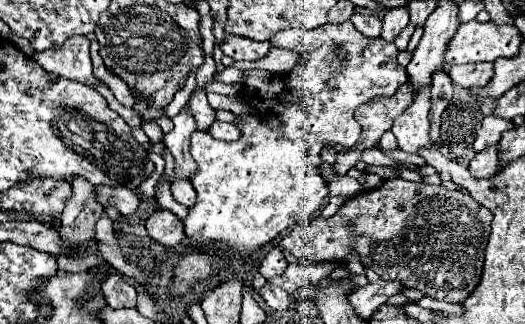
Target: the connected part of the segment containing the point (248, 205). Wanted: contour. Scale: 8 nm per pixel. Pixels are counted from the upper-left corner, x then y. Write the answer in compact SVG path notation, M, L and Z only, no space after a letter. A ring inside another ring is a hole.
M349 20L347 24L325 24L325 26L319 26L315 30L299 30L299 28L291 28L291 30L281 30L277 32L273 38L271 38L271 44L275 48L287 48L287 50L293 50L297 54L297 66L289 72L289 74L275 74L275 72L267 72L267 70L247 70L245 72L245 80L243 80L243 88L245 88L245 94L251 96L251 98L245 98L251 112L245 112L245 114L239 114L235 126L239 128L241 132L241 138L235 140L235 142L225 142L225 140L215 140L213 136L199 136L199 130L191 134L191 158L195 160L197 164L197 172L191 174L191 184L195 186L197 190L197 202L195 206L189 208L189 216L185 218L185 234L187 238L191 240L191 250L185 252L185 256L179 260L177 268L175 268L175 280L173 284L169 286L169 296L183 296L193 284L197 282L203 282L203 280L209 280L221 264L225 264L229 260L229 256L235 256L235 258L241 258L243 254L251 252L251 250L257 250L259 246L267 244L269 240L273 240L279 232L295 226L297 222L301 220L309 220L321 206L323 206L323 200L329 196L329 184L323 180L321 172L319 172L319 166L321 166L321 150L323 148L333 148L335 144L341 144L341 146L353 146L357 140L359 140L359 134L361 134L361 126L357 124L353 112L363 104L363 102L369 102L371 98L379 98L379 96L391 96L395 94L397 86L403 84L405 80L405 68L397 62L397 46L395 44L389 44L389 42L383 42L381 38L371 38L371 36L363 36ZM267 116L273 116L281 122L281 126L269 126L265 122Z

